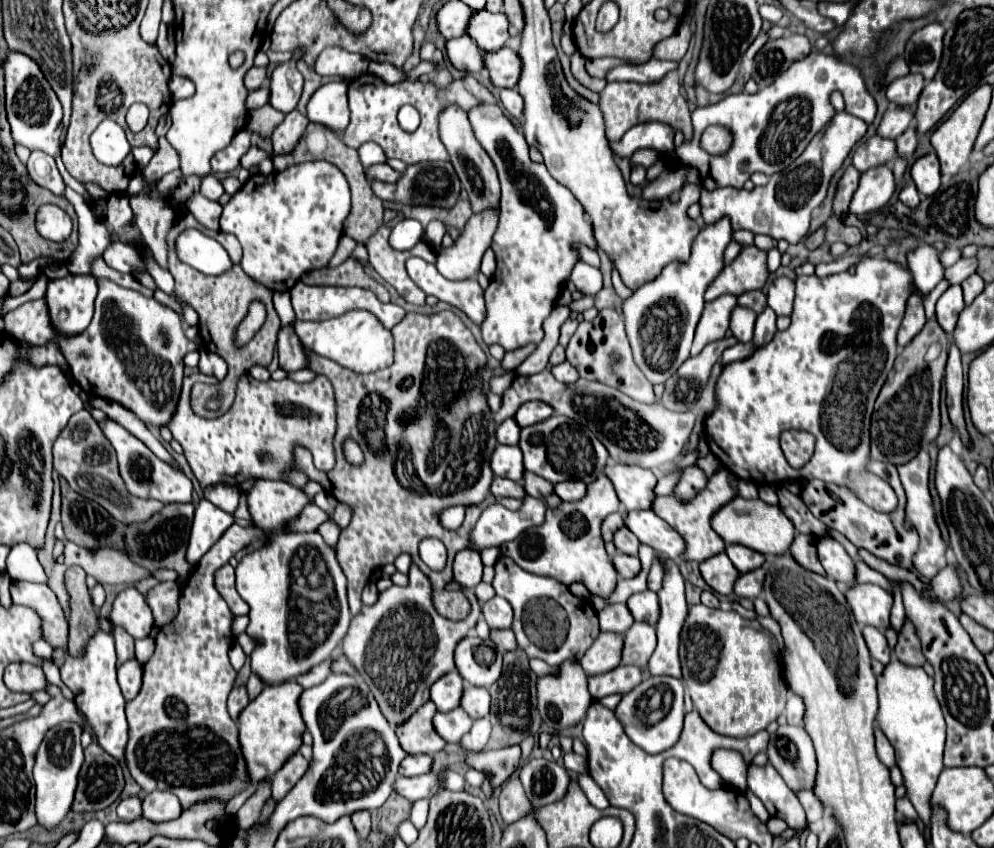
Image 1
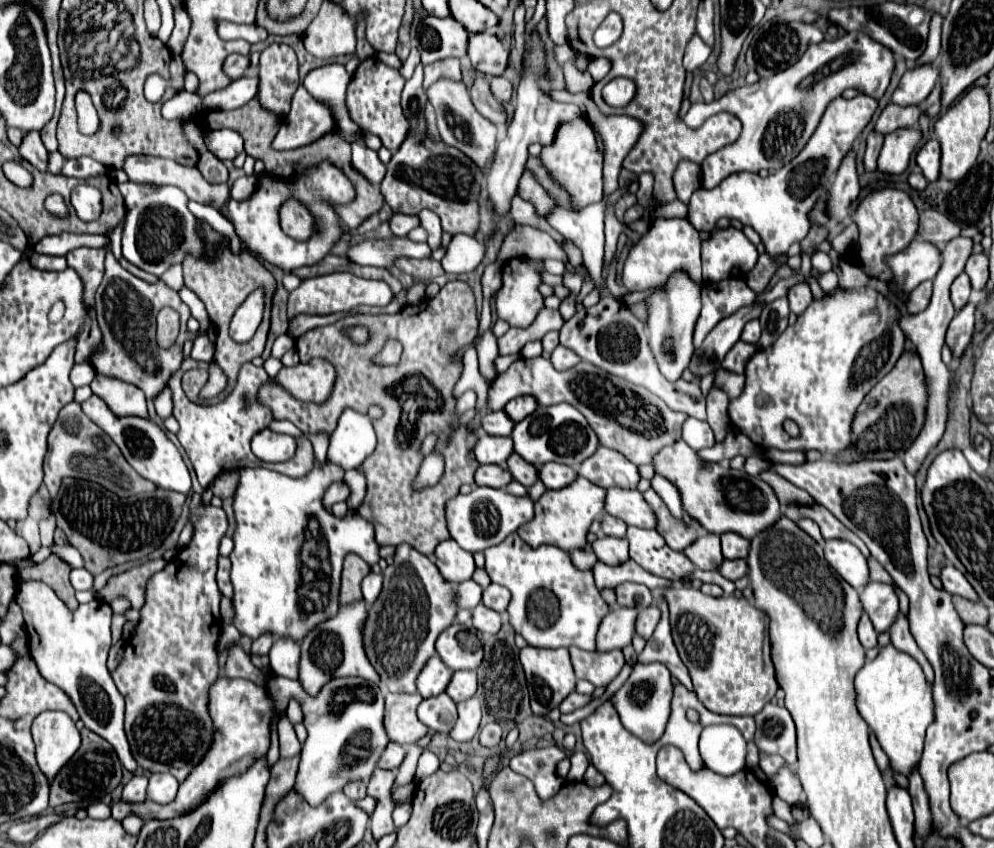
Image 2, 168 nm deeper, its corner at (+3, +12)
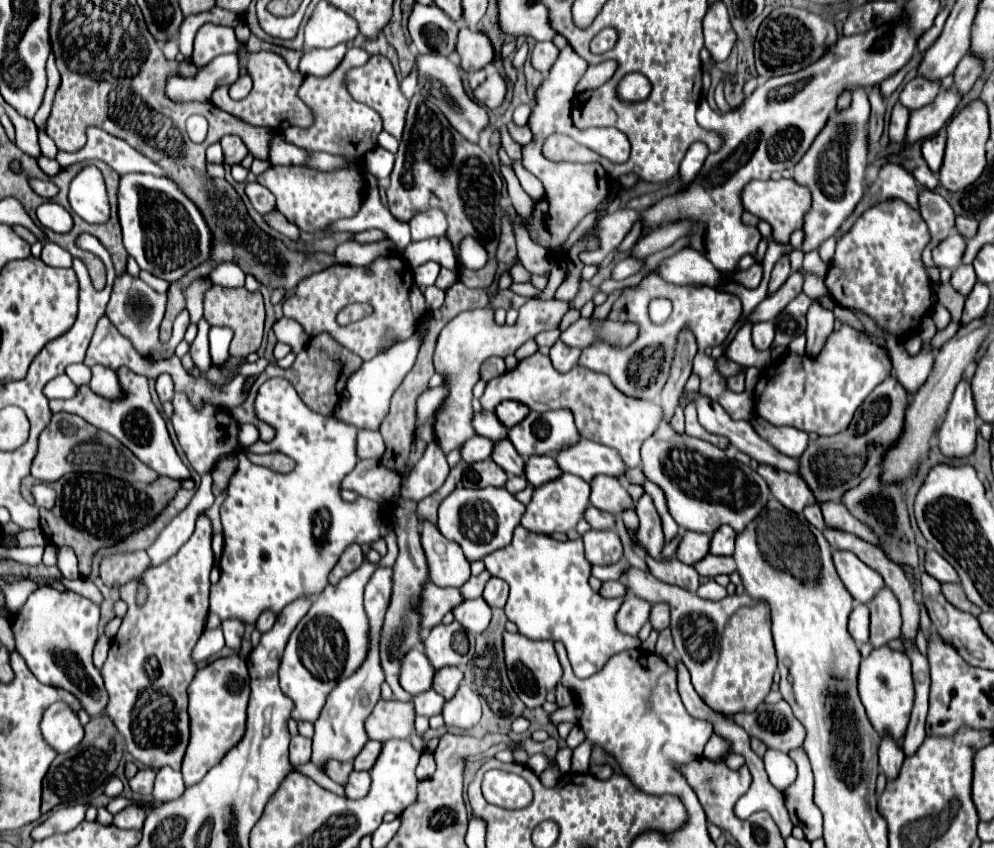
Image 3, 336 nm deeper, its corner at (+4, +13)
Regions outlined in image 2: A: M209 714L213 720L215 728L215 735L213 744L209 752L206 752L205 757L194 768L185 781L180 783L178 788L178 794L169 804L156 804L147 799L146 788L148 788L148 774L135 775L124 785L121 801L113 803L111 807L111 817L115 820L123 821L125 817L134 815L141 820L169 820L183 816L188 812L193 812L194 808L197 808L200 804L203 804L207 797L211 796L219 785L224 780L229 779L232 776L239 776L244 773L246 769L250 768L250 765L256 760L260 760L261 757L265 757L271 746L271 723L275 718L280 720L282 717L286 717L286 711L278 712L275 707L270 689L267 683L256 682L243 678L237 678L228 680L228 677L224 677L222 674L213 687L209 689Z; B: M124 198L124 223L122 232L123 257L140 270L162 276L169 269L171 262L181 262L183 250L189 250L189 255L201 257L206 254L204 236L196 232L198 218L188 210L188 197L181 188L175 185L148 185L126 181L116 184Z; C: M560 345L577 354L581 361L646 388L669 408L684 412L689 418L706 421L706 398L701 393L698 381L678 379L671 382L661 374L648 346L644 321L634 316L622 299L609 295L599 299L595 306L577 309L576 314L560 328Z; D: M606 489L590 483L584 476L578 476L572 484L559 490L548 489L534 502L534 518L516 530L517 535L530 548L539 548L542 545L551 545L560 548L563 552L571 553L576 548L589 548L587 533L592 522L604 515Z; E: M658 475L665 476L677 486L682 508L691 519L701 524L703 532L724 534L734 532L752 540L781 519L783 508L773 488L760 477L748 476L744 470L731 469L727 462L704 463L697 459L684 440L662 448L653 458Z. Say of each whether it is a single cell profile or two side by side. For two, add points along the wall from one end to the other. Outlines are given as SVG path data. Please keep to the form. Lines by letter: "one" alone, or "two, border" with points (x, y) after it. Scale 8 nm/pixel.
A: two, border (146, 799), (139, 803), (121, 801)
B: one
C: one
D: one
E: one

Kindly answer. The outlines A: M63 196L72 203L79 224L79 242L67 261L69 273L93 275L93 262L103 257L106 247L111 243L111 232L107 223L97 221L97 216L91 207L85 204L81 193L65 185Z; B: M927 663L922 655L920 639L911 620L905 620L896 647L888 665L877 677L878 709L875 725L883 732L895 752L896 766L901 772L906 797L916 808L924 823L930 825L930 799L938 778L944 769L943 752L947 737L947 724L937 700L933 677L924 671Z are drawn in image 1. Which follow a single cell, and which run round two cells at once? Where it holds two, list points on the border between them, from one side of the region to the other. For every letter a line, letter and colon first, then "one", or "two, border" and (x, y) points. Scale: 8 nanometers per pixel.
A: one
B: two, border (892, 656), (910, 665), (923, 667)

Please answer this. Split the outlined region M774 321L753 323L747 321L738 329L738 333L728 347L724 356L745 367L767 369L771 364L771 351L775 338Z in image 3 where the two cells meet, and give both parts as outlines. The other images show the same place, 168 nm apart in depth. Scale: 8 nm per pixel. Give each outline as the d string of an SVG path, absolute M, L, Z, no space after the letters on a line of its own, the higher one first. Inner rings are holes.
M747 321L744 326L740 327L730 345L725 348L724 356L745 368L767 369L771 364L771 351L760 351L753 345L752 330L754 326L753 322Z
M774 321L755 323L752 330L753 345L760 351L772 349L775 332L776 326Z

